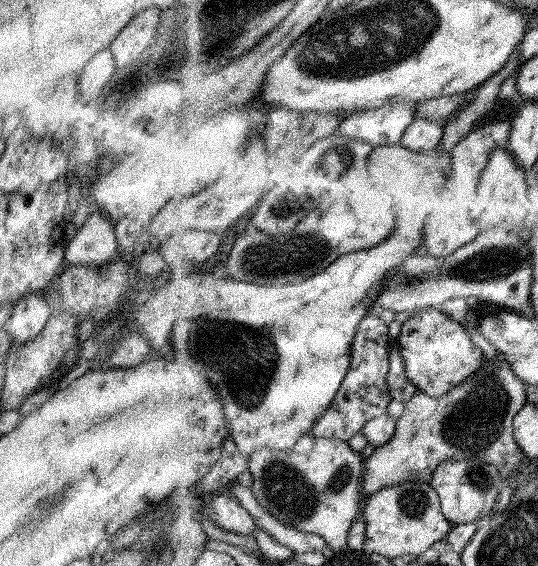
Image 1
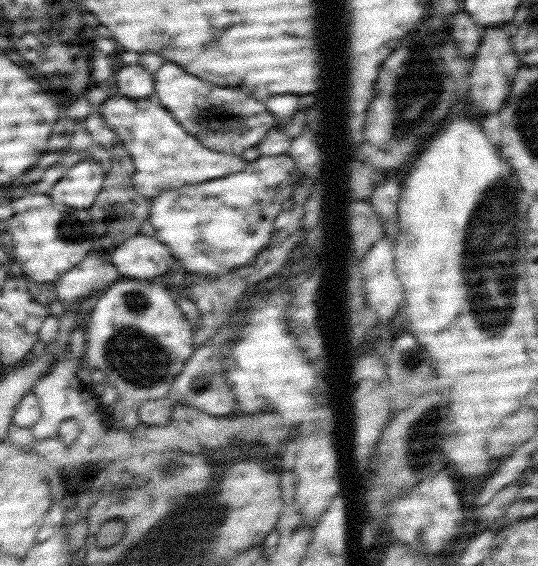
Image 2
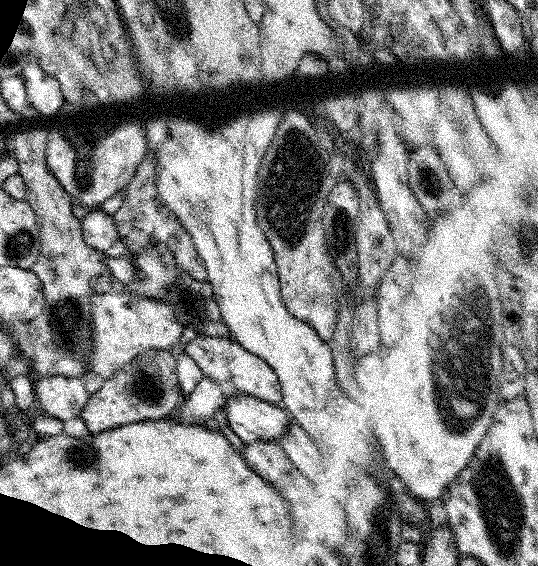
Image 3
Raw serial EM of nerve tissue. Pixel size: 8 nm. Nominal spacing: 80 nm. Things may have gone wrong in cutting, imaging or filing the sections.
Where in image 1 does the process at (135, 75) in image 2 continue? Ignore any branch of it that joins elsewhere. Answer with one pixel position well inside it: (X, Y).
(535, 425)

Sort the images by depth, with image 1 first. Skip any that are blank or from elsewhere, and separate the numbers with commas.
1, 3, 2

